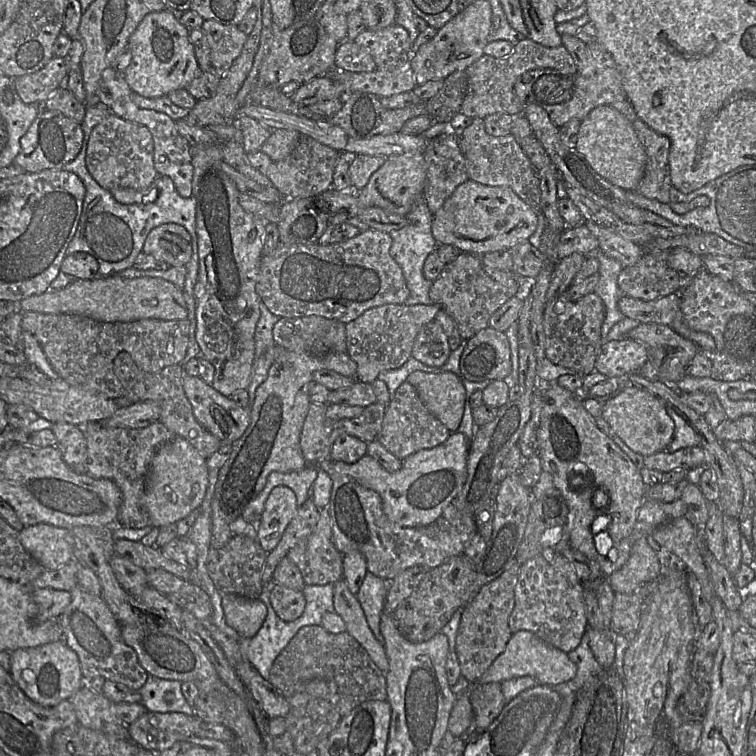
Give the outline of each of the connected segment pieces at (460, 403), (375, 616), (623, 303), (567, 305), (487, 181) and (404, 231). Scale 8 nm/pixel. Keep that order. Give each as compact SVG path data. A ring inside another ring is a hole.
M412 372L406 379L417 391L427 410L452 433L457 431L463 417L465 388L452 372Z
M368 571L356 594L370 629L383 646L385 641L380 632L380 621L390 581Z
M678 293L651 301L621 296L618 308L626 318L636 320L640 324L656 323L669 326L682 337L693 341L700 349L714 350L716 347L710 334L694 331L687 325L680 309Z
M564 292L557 299L547 302L543 314L546 358L581 376L595 371L595 361L602 347L601 327L604 318L603 301L594 292L576 301L569 300Z
M473 118L461 135L456 137L465 158L467 175L470 180L487 186L510 187L535 212L541 213L538 171L535 170L512 133L492 136L486 132L483 119Z
M424 197L419 198L411 211L405 216L408 219L408 224L389 233L392 238L390 255L401 267L409 289L409 297L405 305L430 305L432 301L429 297L429 291L433 283L424 277L423 266L429 254L436 249L438 244L432 234L432 214L427 207Z

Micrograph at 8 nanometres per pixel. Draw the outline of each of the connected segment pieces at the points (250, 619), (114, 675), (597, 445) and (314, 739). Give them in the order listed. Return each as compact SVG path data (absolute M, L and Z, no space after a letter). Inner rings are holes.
M222 594L221 602L227 625L241 638L254 637L266 618L265 604L260 599L235 594Z
M80 586L70 591L72 600L58 617L63 640L79 658L84 679L102 676L133 690L139 690L146 682L148 673L141 666L134 649L128 646L117 622L102 596L90 594Z
M554 382L541 385L541 396L543 407L537 438L542 469L553 476L555 487L561 491L568 504L570 512L569 546L580 551L589 559L596 560L598 551L595 545L595 535L605 530L613 542L629 537L635 528L638 511L645 500L647 486L642 480L640 471L630 458L591 419L583 406L583 395L562 388ZM596 489L603 489L608 494L609 502L604 509L598 510L593 506L592 496Z
M322 625L304 626L284 647L275 659L270 670L268 681L287 699L290 711L284 718L286 732L290 734L296 753L307 755L316 748L318 743L327 738L355 707L366 701L386 700L386 673L380 670L370 658L363 646L347 631L331 633ZM312 680L333 683L335 692L331 697L314 697L305 691L305 685Z

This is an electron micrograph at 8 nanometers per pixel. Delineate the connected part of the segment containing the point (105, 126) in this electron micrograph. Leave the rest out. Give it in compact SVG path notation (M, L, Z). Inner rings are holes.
M112 113L91 131L85 165L92 178L108 191L117 187L144 190L158 176L153 161L153 139L148 128Z

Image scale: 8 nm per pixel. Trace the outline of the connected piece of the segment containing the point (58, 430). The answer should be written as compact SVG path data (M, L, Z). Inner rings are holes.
M53 423L52 430L64 462L75 472L85 473L86 440L82 427L69 423Z

